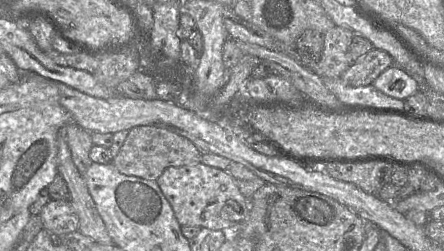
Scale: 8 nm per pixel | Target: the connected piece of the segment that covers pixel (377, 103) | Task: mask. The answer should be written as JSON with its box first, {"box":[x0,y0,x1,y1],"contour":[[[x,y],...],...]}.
{"box":[323,79,404,111],"contour":[[[323,79],[325,86],[350,108],[372,108],[393,111],[404,110],[404,101],[385,95],[372,84],[361,87],[347,85],[342,79]]]}

